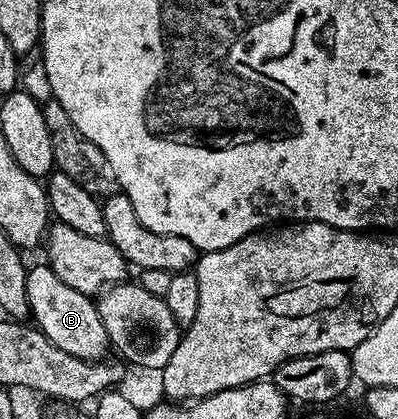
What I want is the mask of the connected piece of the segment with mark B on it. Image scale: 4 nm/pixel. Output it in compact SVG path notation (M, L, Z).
M32 265L27 271L29 308L34 325L42 334L49 336L49 340L53 340L61 352L69 352L69 356L77 356L86 362L106 359L112 344L105 332L105 324L101 324L98 305L88 295L77 292L77 288L69 288L69 284L65 284L65 280L61 280L50 265L42 265Z

